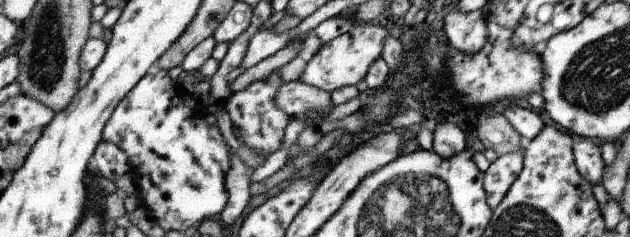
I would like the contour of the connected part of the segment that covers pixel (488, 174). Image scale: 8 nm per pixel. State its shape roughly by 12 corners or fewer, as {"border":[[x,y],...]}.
{"border":[[522,149],[498,156],[485,172],[487,201],[497,209],[522,168]]}

